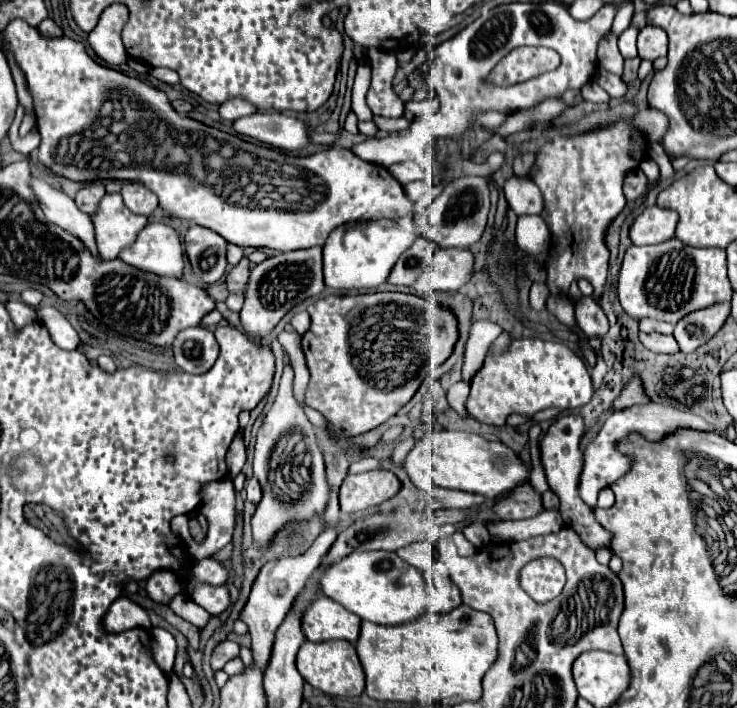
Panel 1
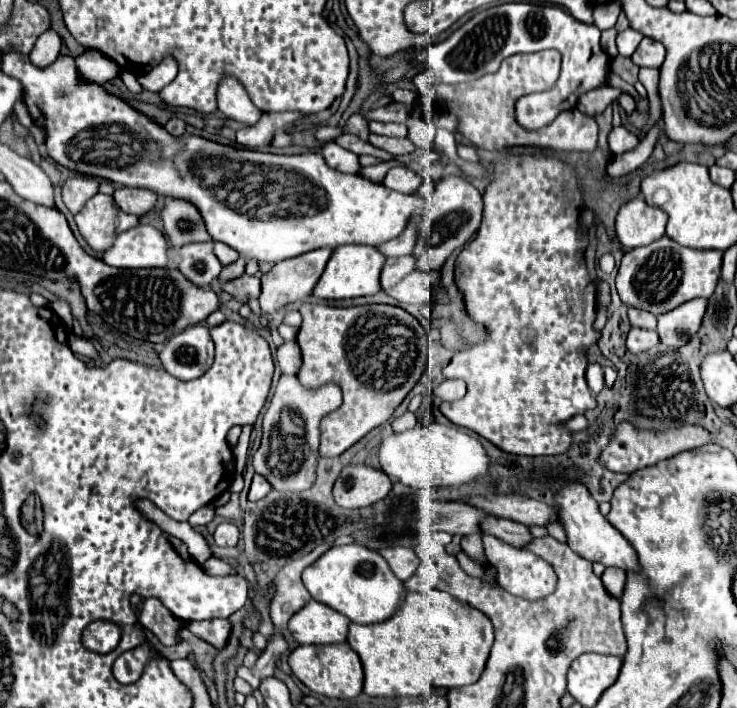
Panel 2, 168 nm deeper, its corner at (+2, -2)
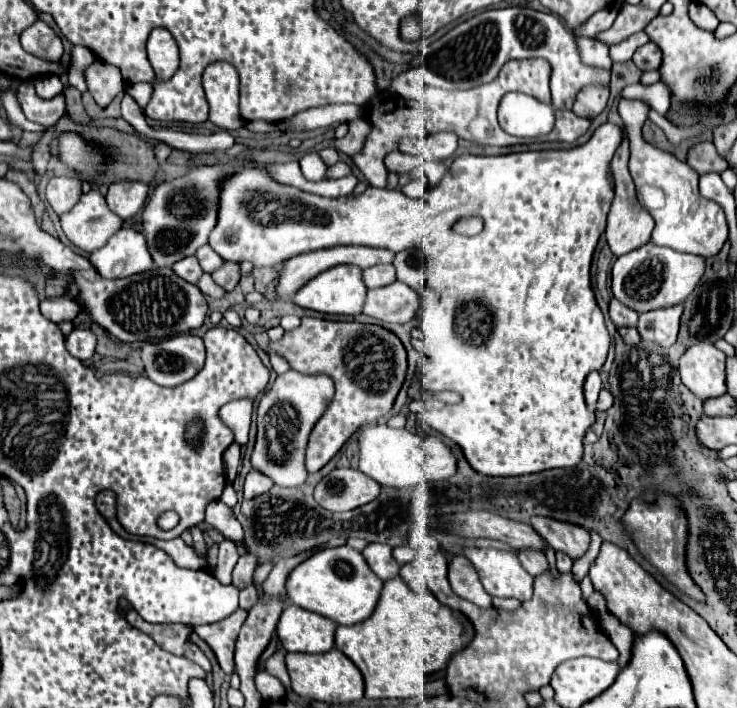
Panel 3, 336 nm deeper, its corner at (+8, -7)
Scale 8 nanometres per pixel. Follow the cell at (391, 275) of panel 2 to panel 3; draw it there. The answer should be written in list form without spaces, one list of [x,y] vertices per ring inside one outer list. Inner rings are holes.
[[[379,264],[363,270],[363,280],[369,288],[381,288],[397,280],[395,276],[395,266],[393,264]]]

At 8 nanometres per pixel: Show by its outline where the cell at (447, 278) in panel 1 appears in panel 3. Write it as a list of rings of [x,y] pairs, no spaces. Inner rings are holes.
[[[393,282],[391,286],[367,292],[363,314],[383,322],[409,322],[419,310],[419,302],[419,292],[403,282]]]

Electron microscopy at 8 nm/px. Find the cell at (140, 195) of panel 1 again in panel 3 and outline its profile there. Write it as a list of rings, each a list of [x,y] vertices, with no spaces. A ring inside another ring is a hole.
[[[137,180],[113,182],[107,192],[107,206],[121,216],[123,220],[133,218],[139,210],[143,210],[149,196],[149,186]]]

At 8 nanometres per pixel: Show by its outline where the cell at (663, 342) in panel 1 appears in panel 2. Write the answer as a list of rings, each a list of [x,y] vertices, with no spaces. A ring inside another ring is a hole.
[[[631,327],[629,335],[627,335],[627,347],[631,353],[649,351],[649,349],[655,349],[657,345],[659,345],[659,335],[655,331]]]

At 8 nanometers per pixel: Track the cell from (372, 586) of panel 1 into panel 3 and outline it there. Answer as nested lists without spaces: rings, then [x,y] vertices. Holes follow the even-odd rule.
[[[327,548],[299,564],[287,580],[287,596],[293,604],[335,620],[337,624],[359,624],[369,618],[379,602],[383,580],[373,574],[363,554],[349,548]]]

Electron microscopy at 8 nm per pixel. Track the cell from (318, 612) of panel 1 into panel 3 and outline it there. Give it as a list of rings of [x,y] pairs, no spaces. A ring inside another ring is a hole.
[[[287,604],[277,624],[277,636],[287,652],[329,652],[335,642],[337,624],[295,604]]]

